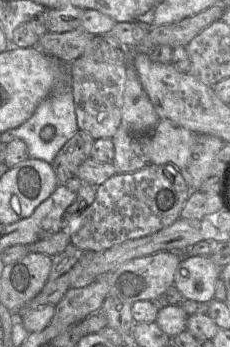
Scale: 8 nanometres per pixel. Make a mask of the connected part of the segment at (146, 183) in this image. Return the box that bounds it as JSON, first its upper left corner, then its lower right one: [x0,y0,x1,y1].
[64,164,189,251]

